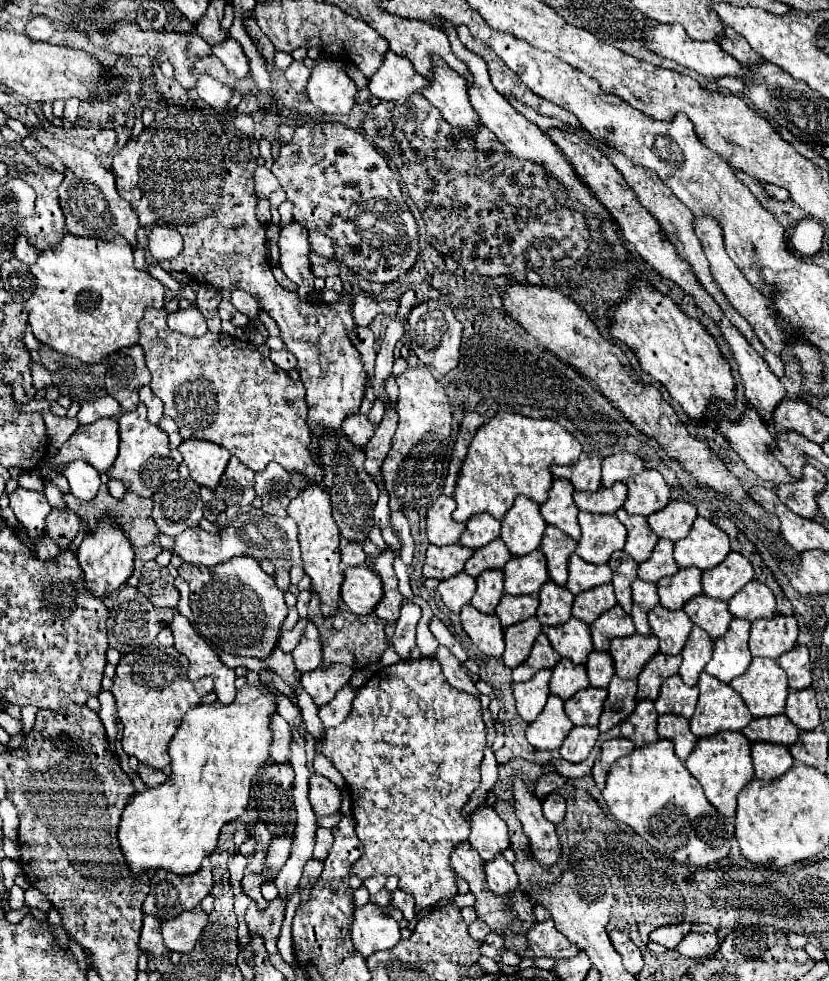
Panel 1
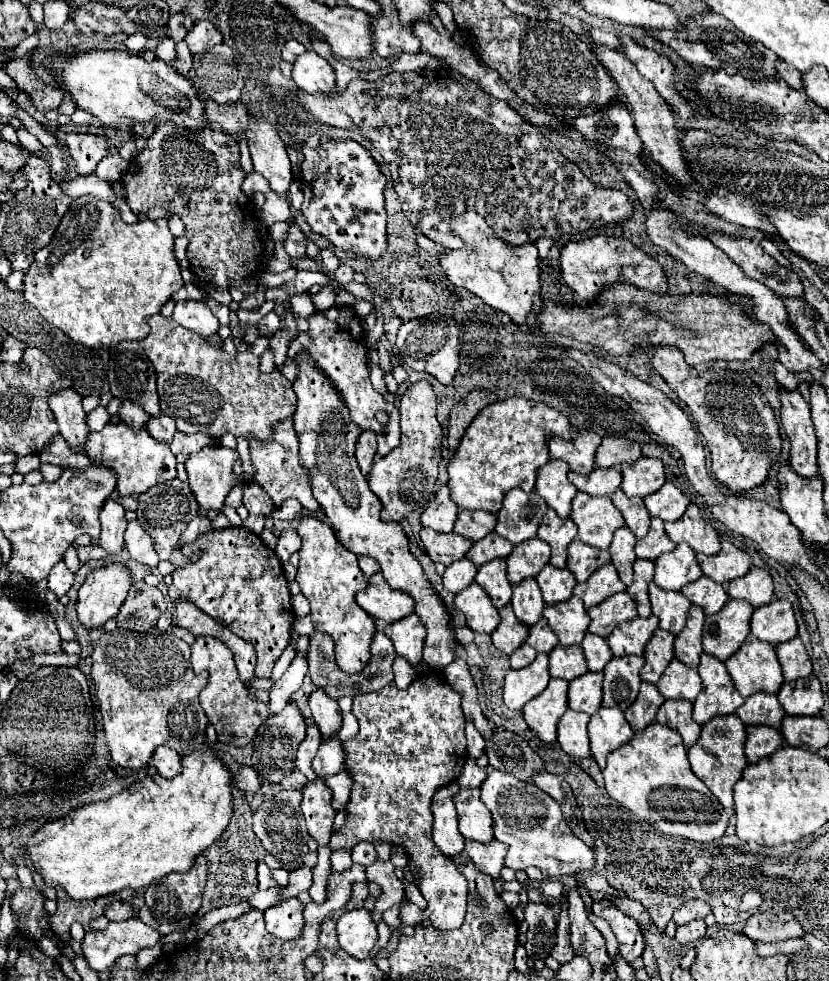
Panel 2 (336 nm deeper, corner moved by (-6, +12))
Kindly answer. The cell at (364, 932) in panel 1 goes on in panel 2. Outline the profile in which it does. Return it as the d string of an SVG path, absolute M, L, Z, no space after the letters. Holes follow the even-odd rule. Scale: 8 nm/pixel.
M366 908L344 912L338 918L336 930L342 950L346 950L350 956L358 960L368 958L370 950L378 942L376 922L372 920L372 912L366 912Z

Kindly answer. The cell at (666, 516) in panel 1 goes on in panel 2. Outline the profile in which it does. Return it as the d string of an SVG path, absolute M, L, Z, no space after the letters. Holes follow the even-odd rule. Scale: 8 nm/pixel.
M666 482L658 492L646 496L644 504L650 516L658 516L664 522L676 522L690 506L690 500L672 482Z

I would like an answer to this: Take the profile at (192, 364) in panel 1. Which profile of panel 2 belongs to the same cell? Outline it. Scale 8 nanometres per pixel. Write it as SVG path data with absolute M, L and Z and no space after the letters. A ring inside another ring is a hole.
M152 314L146 318L150 326L150 334L142 340L142 348L150 362L154 364L156 376L158 376L158 396L160 396L160 408L162 414L176 420L176 428L184 434L196 434L204 432L210 438L220 438L224 434L232 434L236 438L256 438L258 442L266 444L266 440L274 438L274 424L278 420L292 418L296 408L296 394L292 390L292 382L282 376L280 370L272 370L270 374L260 372L260 356L252 352L252 348L238 352L234 360L226 360L226 352L218 346L212 346L206 342L206 338L198 336L196 332L190 332L188 328L182 328L180 324L174 324L172 318L162 314Z

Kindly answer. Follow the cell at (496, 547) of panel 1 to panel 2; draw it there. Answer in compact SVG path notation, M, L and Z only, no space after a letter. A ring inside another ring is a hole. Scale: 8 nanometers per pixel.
M490 532L486 538L474 542L474 546L468 550L466 558L472 560L476 566L482 566L494 558L506 558L512 552L512 544L506 542L506 538L498 536L496 532Z

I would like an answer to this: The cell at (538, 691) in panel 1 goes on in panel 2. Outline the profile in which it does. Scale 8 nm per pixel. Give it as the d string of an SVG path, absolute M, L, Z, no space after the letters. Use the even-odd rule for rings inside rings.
M538 654L530 666L522 670L510 670L506 674L504 704L510 710L522 710L526 702L544 692L548 680L548 654Z

